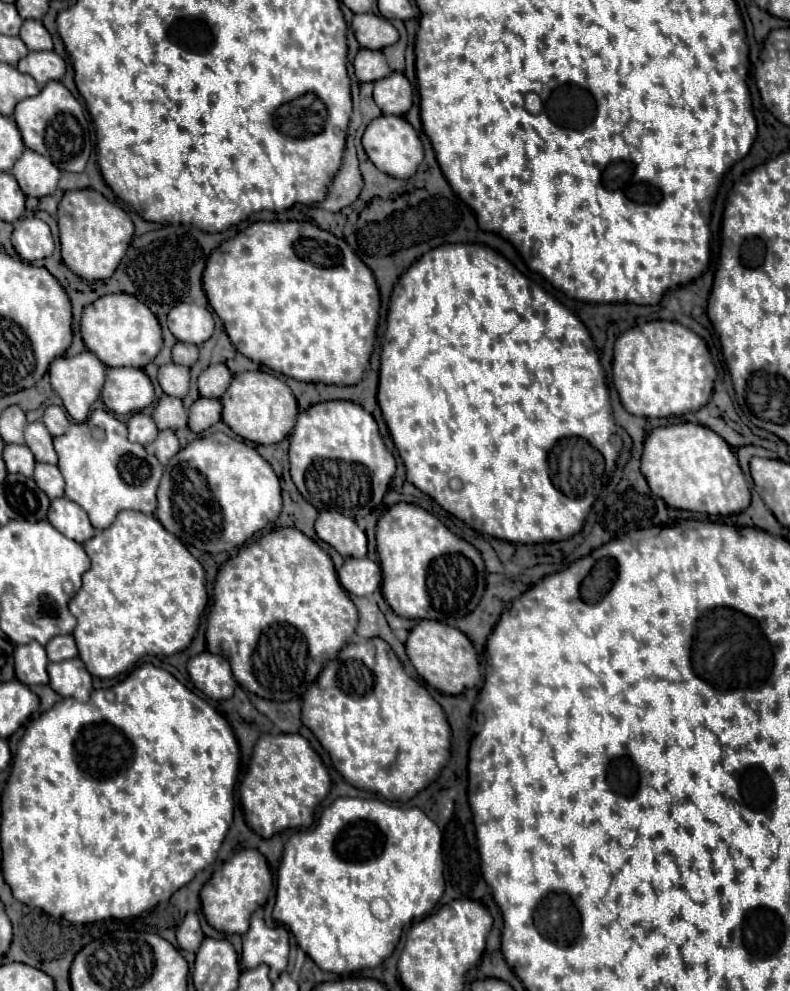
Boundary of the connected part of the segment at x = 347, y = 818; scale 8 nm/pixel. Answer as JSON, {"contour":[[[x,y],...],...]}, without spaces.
{"contour":[[[340,797],[336,799],[330,807],[326,807],[318,819],[318,825],[304,829],[304,831],[296,831],[284,847],[284,857],[278,869],[278,885],[276,885],[276,905],[272,911],[272,919],[282,925],[288,927],[292,931],[292,935],[296,937],[296,943],[300,945],[300,949],[324,971],[330,973],[338,973],[338,975],[350,975],[354,971],[362,971],[362,969],[376,969],[396,947],[402,927],[414,919],[422,919],[426,917],[436,903],[440,901],[442,893],[444,893],[444,877],[442,877],[442,835],[440,829],[436,827],[434,821],[430,821],[420,809],[416,807],[392,807],[386,805],[378,799],[358,799],[358,797]]]}

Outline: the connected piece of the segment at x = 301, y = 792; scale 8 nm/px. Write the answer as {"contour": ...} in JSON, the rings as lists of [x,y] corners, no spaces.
{"contour":[[[264,733],[258,737],[248,773],[240,785],[244,817],[254,833],[262,839],[270,839],[284,829],[312,825],[314,807],[322,803],[328,791],[330,775],[318,753],[302,735]]]}

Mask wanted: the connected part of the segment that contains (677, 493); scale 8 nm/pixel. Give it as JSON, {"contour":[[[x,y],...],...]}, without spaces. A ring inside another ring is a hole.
{"contour":[[[694,423],[654,429],[642,451],[642,475],[666,505],[708,515],[736,515],[750,505],[750,489],[732,447],[712,429]]]}

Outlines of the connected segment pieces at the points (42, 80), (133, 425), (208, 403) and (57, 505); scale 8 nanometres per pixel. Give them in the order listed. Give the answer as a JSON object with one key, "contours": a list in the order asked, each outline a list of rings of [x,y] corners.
{"contours":[[[[32,51],[28,57],[18,61],[18,69],[42,87],[48,81],[60,81],[66,73],[66,63],[54,51]]],[[[136,413],[136,415],[130,417],[128,431],[130,431],[130,441],[136,441],[140,445],[152,443],[156,439],[156,435],[158,435],[156,423],[152,421],[152,417],[148,417],[144,413]]],[[[200,397],[188,411],[188,427],[194,433],[202,433],[220,421],[222,403],[218,399]]],[[[66,497],[54,499],[54,501],[50,503],[48,521],[50,521],[62,535],[66,535],[68,539],[72,539],[72,541],[76,541],[76,543],[86,543],[88,539],[94,537],[94,527],[92,527],[92,523],[88,521],[86,511],[84,511],[80,505],[76,505],[74,501],[66,499]]]]}

